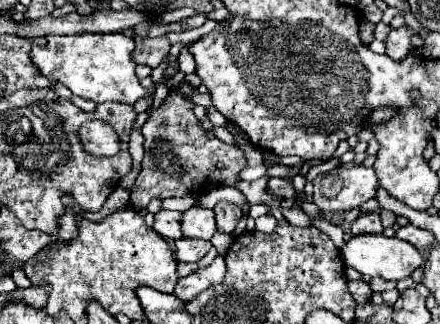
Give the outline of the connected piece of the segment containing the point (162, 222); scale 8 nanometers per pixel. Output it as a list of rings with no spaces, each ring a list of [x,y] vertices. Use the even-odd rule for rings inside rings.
[[[161,210],[155,214],[155,224],[153,230],[167,240],[177,240],[183,236],[181,232],[181,212],[173,210]]]

